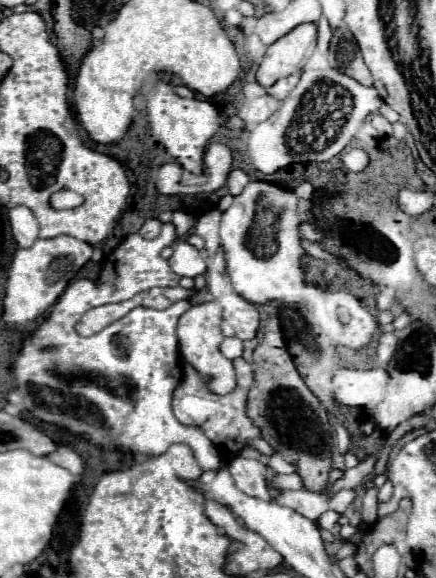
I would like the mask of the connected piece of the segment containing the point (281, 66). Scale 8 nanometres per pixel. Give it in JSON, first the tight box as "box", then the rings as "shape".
{"box":[256,22,318,86],"shape":[[[308,22],[296,26],[292,32],[276,40],[272,46],[268,46],[258,72],[256,82],[262,86],[270,86],[278,82],[284,76],[290,76],[298,70],[302,70],[304,62],[312,56],[316,50],[318,40],[318,26]]]}

